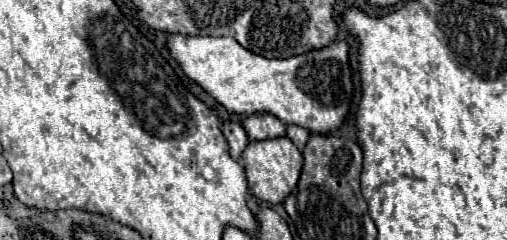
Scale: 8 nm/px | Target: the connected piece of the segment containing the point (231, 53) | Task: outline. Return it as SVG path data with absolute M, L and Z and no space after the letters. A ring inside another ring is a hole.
M168 35L168 51L184 75L210 93L228 113L270 113L282 123L300 125L312 133L328 133L342 125L350 109L354 87L344 41L288 59L266 59L250 53L232 37Z

